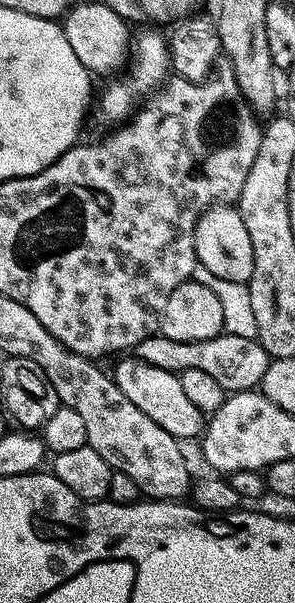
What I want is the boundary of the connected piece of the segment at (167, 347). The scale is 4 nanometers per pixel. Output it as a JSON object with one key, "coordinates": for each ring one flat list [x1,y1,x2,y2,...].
{"coordinates":[[228,333,203,343,181,343,164,337,154,337,141,343,135,353,142,362,173,374,187,371,208,373,219,381,219,385,227,393,240,393,258,388,271,362,271,357,262,349,258,340,241,338]]}

